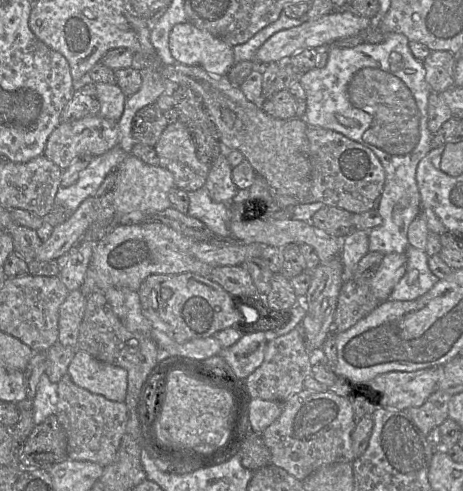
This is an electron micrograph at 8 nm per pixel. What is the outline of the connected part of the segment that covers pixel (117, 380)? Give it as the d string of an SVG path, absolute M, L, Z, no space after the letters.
M76 350L67 374L72 382L93 394L114 402L124 402L127 391L127 371L93 358L89 353Z

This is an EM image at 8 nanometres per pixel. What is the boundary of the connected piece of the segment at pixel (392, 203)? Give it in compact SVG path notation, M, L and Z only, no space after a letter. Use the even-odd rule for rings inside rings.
M400 33L385 34L382 43L363 42L355 47L329 47L329 59L325 67L314 68L300 76L306 98L307 109L303 120L309 125L336 131L347 138L370 148L379 158L385 170L385 183L378 200L377 211L383 219L381 225L368 233L369 251L406 253L409 247L408 228L421 212L421 197L416 180L418 163L432 149L433 134L428 128L428 100L434 92L425 79L425 67L416 59L409 47L409 39ZM397 52L403 57L403 65L396 70L390 64L389 56ZM339 116L358 121L358 127L351 128L339 122Z

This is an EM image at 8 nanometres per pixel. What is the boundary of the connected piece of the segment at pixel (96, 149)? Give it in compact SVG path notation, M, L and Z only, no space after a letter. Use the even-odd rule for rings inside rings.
M96 114L70 122L61 122L50 134L44 149L44 155L62 170L65 170L81 154L91 154L93 157L99 156L118 144L118 122Z

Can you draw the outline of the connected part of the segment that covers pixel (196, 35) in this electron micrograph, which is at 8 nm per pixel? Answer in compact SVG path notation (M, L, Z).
M188 21L173 26L169 48L176 63L199 66L213 76L226 76L235 63L231 45Z

